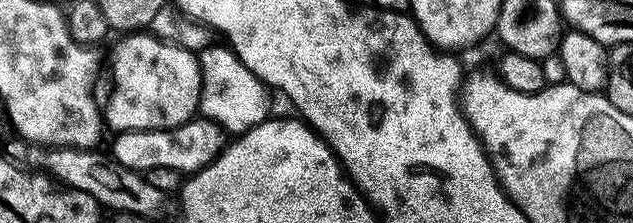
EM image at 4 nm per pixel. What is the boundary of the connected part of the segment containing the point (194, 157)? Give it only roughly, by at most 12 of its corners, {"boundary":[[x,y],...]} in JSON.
{"boundary":[[214,121],[127,129],[109,156],[135,173],[207,169],[228,137]]}

